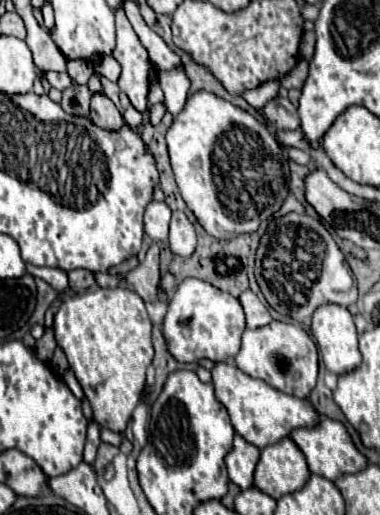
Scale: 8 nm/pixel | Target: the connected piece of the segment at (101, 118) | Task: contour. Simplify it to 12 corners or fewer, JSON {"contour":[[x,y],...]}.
{"contour":[[92,93],[90,117],[106,129],[124,125],[104,93]]}

